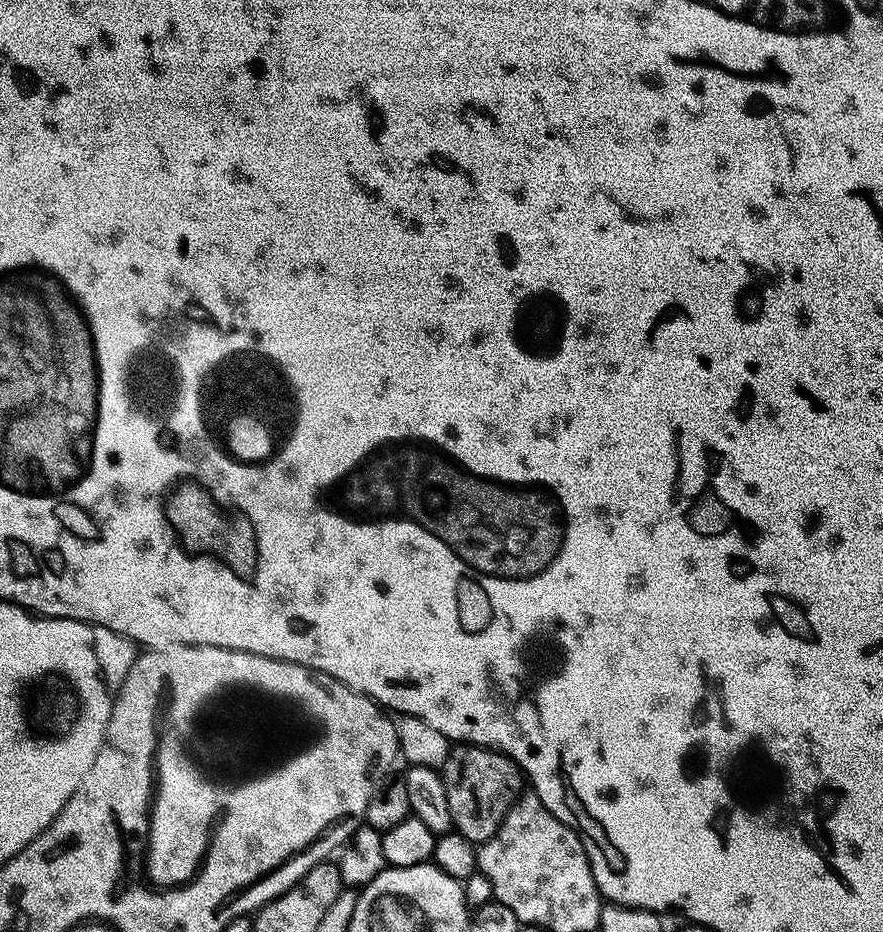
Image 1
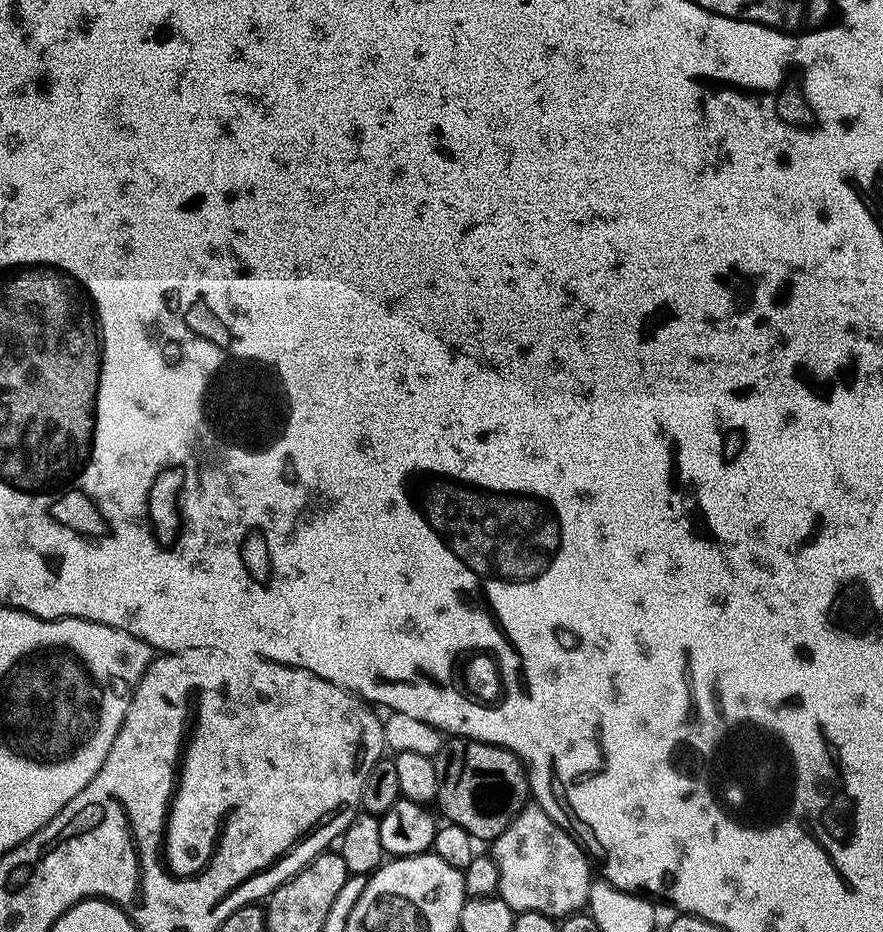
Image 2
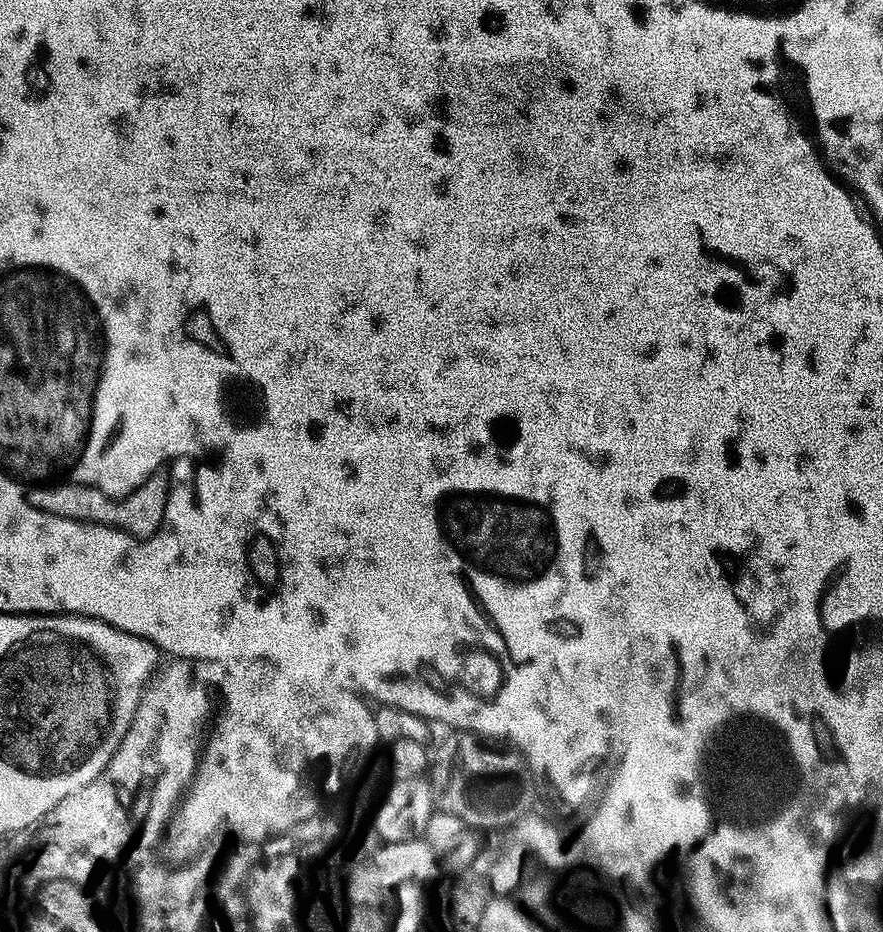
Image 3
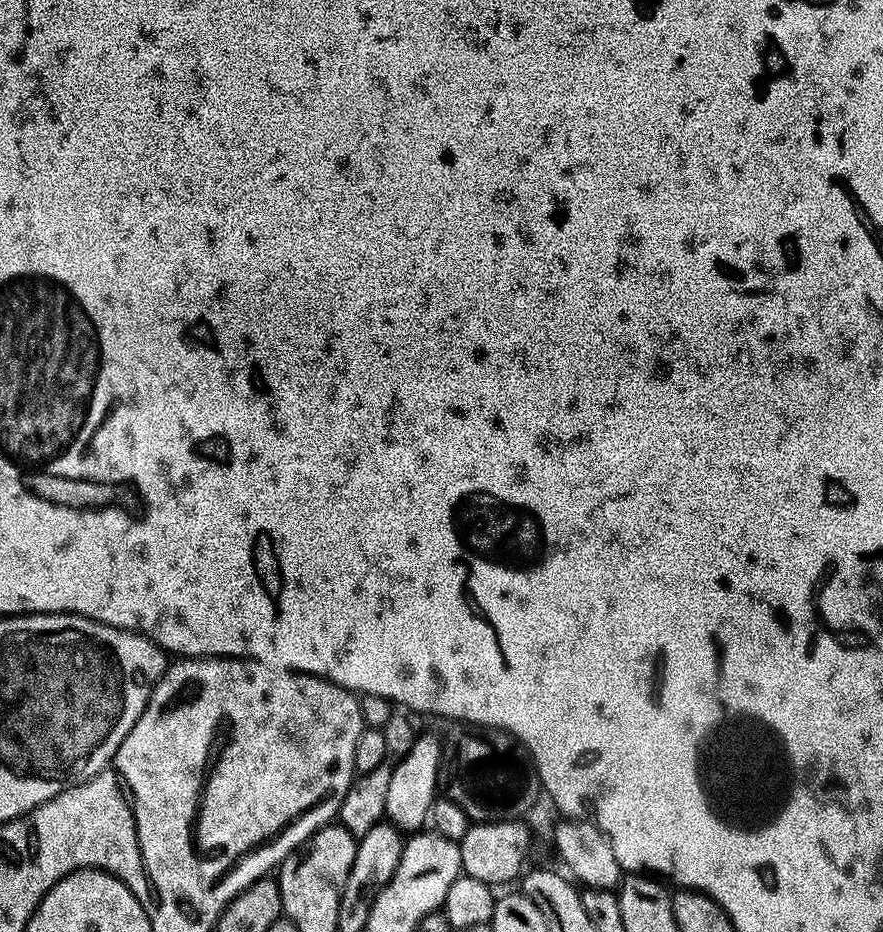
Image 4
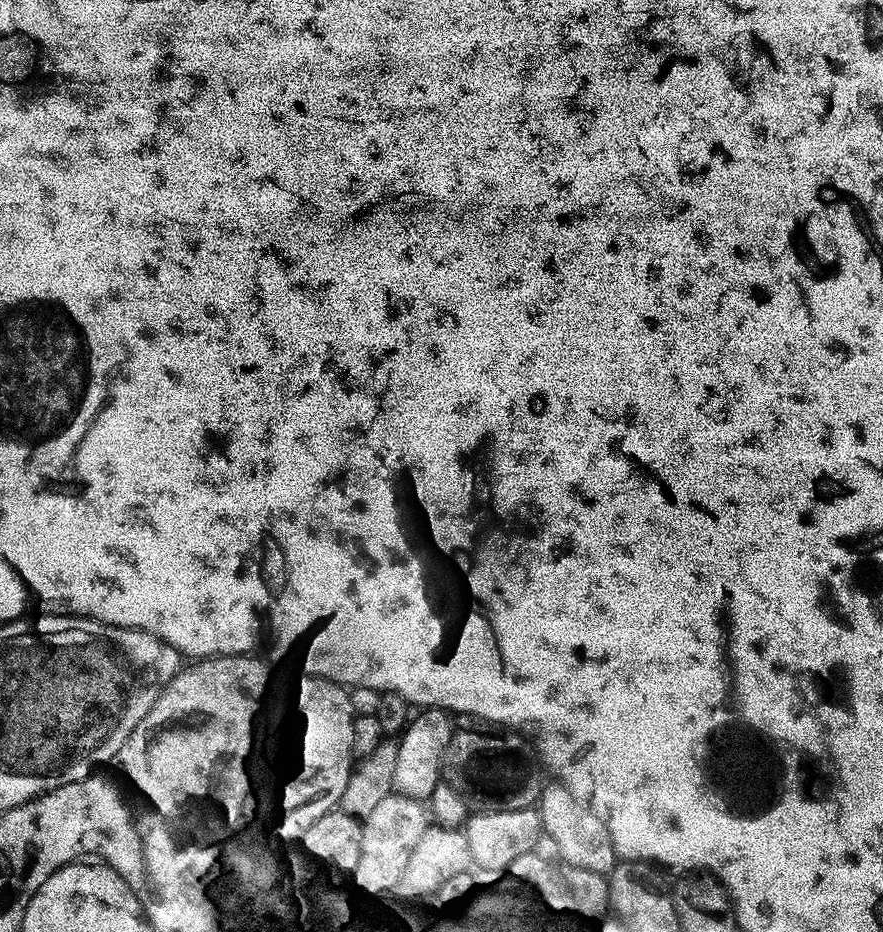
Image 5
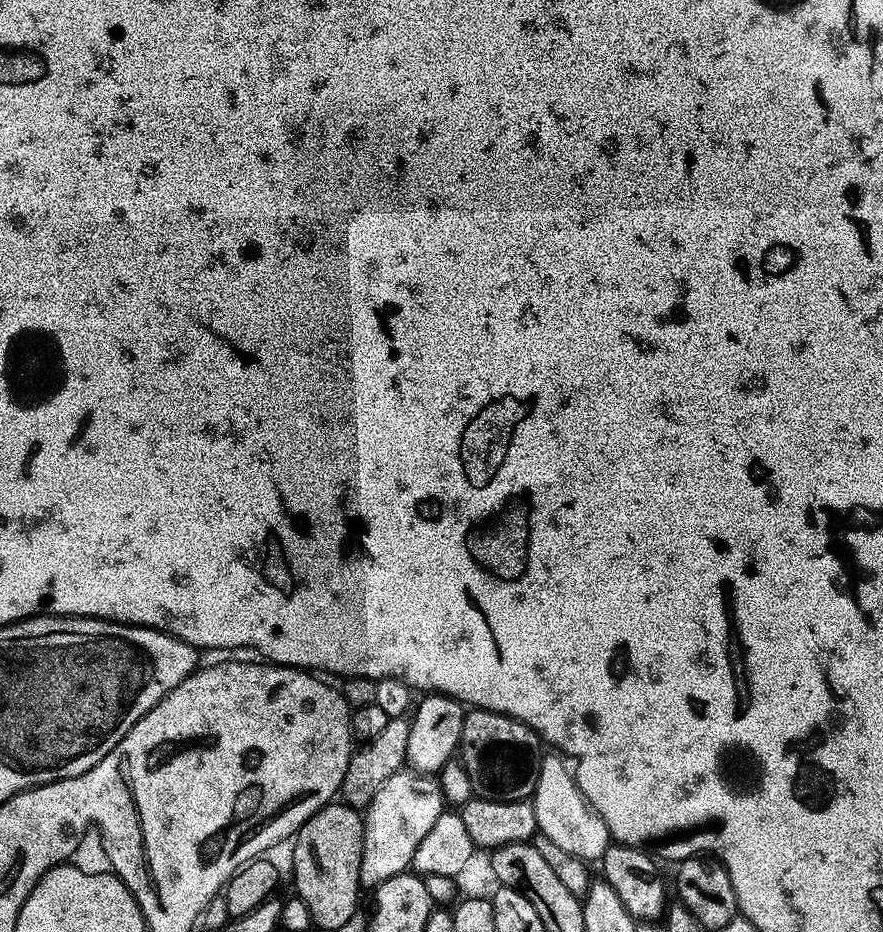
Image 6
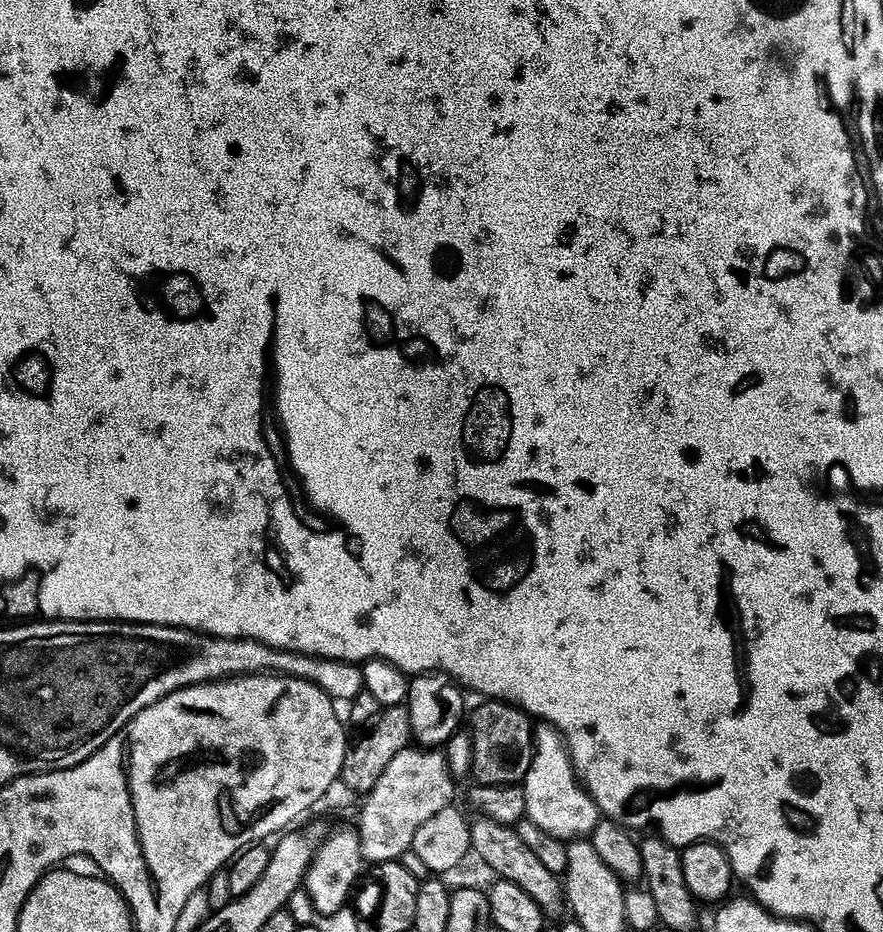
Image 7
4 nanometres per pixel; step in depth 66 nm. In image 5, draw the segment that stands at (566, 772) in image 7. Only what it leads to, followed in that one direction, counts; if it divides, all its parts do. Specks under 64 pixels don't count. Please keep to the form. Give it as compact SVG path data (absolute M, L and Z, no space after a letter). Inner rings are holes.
M563 786L545 787L538 805L538 811L542 820L543 833L552 840L559 856L562 858L561 863L570 867L582 868L588 871L605 873L611 871L617 863L618 857L613 850L613 839L610 838L610 832L601 819L593 815L586 809L579 800L570 794Z

